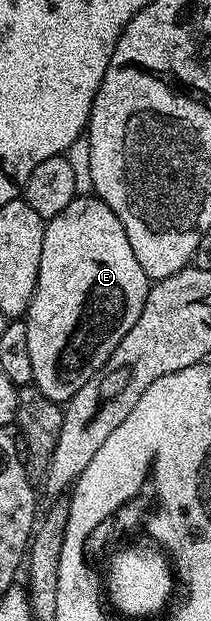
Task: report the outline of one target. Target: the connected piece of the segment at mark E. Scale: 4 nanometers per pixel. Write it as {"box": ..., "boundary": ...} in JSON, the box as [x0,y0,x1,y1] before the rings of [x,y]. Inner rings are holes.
{"box":[23,194,149,405],"boundary":[[[95,194],[77,195],[58,217],[47,220],[42,237],[42,261],[38,261],[38,281],[23,320],[26,346],[30,348],[30,366],[34,369],[34,386],[50,397],[50,401],[67,405],[74,393],[104,368],[110,353],[114,353],[122,337],[130,333],[134,321],[138,321],[142,313],[142,305],[146,305],[149,286],[148,274],[142,265],[138,265],[134,249],[130,249],[122,221],[106,201],[97,199]]]}

